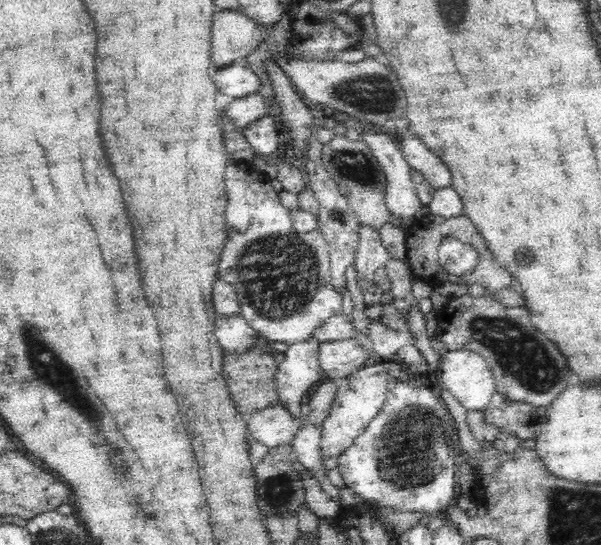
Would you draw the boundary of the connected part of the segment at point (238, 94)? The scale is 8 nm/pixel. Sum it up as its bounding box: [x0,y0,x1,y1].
[212,63,261,98]

